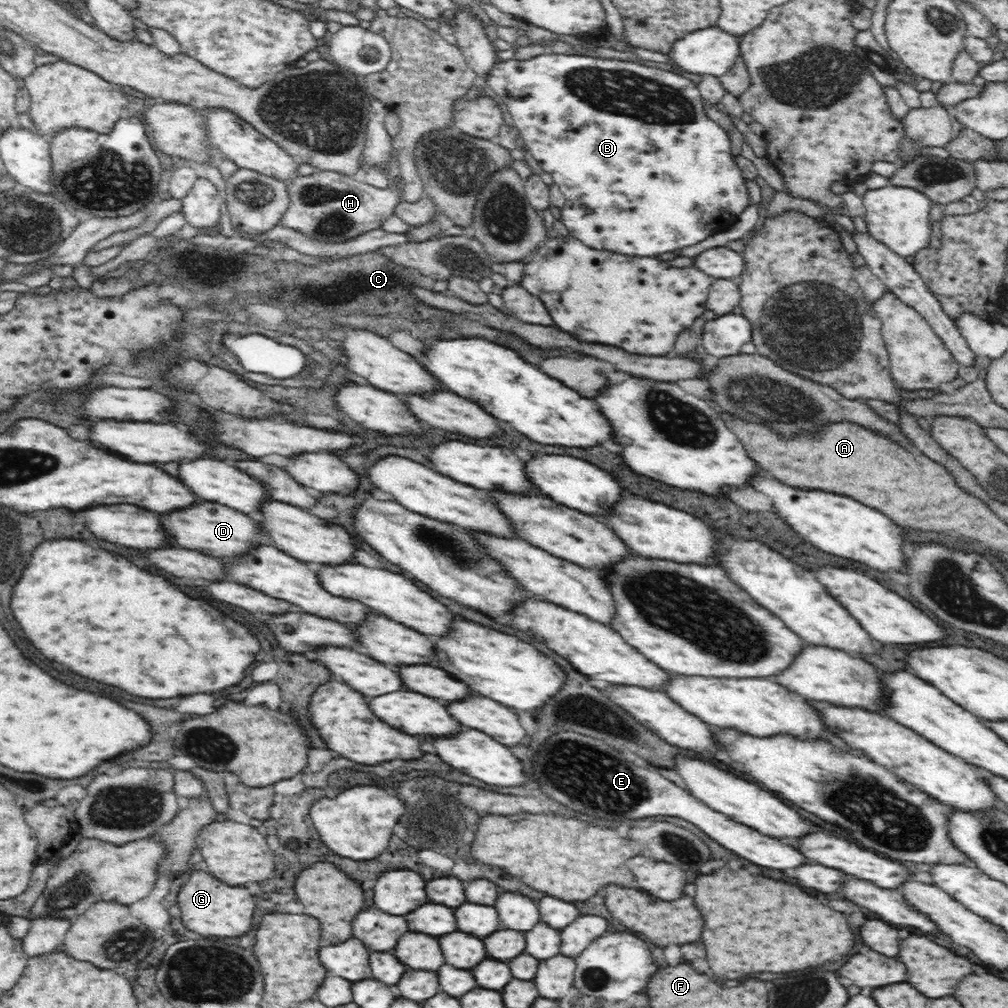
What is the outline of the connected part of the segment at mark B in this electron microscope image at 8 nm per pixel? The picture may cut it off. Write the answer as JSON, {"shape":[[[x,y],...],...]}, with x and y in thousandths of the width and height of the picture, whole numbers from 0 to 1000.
{"shape":[[[536,54],[525,60],[502,60],[492,62],[482,71],[477,80],[486,86],[500,101],[504,113],[508,115],[510,127],[514,127],[523,149],[528,153],[540,170],[548,174],[549,181],[561,194],[561,203],[557,206],[557,219],[565,233],[581,244],[593,248],[604,248],[625,254],[647,255],[659,250],[669,250],[673,246],[687,244],[698,236],[710,232],[727,220],[728,216],[742,204],[742,190],[738,185],[736,169],[728,161],[724,149],[723,134],[710,121],[700,114],[696,103],[696,94],[688,80],[653,67],[637,65],[631,62],[615,62],[603,58],[574,56],[567,54]]]}

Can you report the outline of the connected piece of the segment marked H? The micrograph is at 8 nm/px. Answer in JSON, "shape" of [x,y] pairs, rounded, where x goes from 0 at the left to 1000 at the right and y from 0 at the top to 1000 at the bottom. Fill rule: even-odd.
{"shape":[[[313,170],[311,174],[294,176],[285,183],[284,188],[286,206],[278,222],[319,240],[337,240],[377,226],[378,221],[389,213],[389,206],[399,198],[399,181],[395,177],[379,188],[363,184],[359,177],[329,170]]]}

